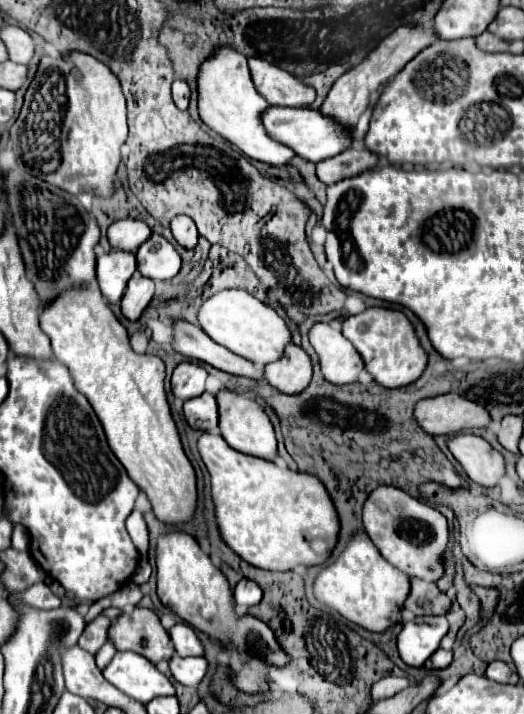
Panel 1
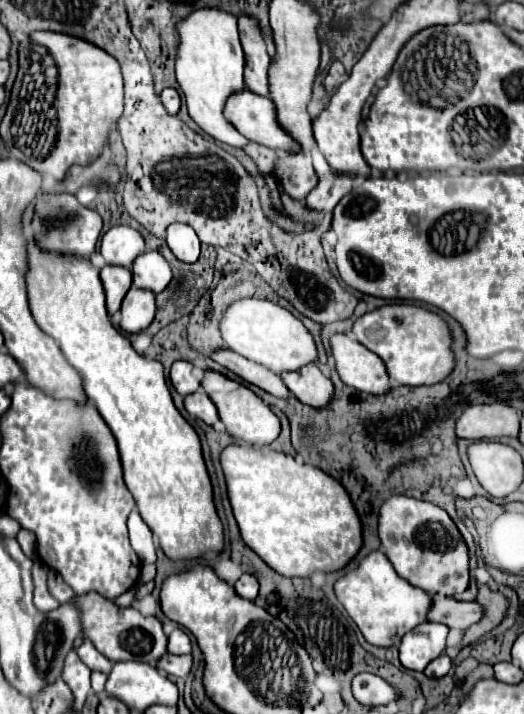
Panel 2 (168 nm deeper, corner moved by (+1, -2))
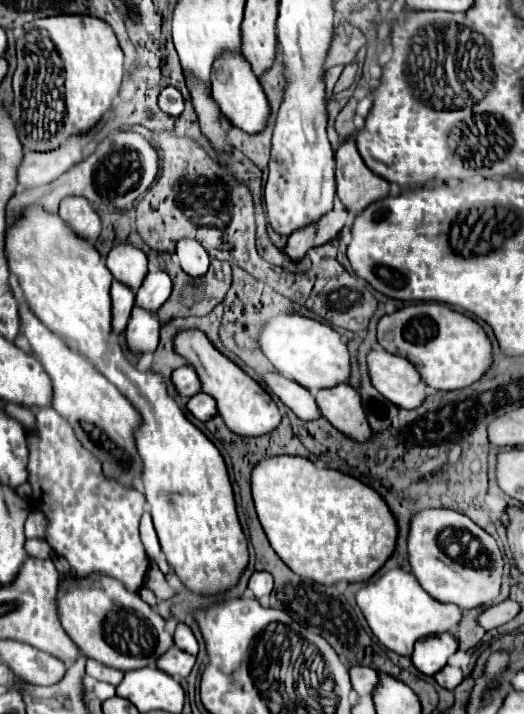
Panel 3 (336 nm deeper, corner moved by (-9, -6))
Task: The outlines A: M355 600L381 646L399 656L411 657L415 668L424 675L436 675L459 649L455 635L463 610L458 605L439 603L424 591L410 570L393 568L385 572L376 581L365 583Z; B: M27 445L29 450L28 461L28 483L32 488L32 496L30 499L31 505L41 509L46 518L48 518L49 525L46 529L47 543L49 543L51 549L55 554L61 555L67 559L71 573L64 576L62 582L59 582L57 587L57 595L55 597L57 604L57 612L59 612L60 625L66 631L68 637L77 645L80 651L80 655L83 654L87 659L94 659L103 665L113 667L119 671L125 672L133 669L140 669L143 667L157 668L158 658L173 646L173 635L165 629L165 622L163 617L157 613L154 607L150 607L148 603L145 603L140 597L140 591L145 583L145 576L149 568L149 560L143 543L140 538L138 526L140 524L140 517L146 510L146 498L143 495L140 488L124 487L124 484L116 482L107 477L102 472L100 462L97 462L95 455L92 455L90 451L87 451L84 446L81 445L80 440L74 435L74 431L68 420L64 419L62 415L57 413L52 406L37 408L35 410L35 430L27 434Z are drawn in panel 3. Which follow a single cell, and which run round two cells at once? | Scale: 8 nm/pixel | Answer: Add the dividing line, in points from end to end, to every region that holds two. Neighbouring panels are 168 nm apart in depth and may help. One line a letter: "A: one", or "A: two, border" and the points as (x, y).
A: two, border (454, 636), (448, 631), (442, 631), (420, 638), (412, 647), (411, 656)
B: two, border (71, 573), (77, 576), (84, 576), (100, 571), (117, 578), (128, 589), (139, 592)

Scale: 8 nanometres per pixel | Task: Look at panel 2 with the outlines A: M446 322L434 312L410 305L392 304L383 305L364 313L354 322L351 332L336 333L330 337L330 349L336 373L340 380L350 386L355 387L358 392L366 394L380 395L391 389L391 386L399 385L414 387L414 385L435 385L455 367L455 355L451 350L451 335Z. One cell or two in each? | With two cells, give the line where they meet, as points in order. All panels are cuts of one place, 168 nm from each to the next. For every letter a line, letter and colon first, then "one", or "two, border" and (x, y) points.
A: two, border (350, 332), (381, 360), (385, 366), (388, 378), (393, 383)

